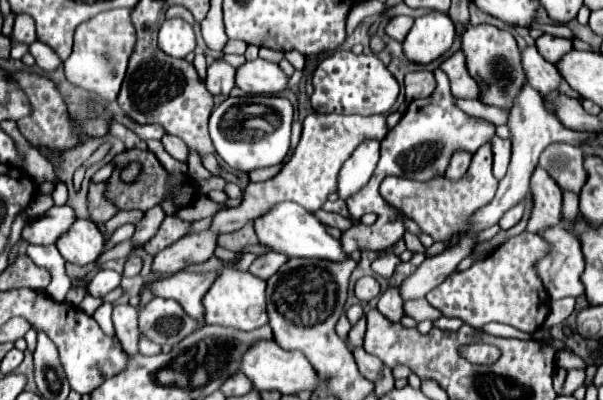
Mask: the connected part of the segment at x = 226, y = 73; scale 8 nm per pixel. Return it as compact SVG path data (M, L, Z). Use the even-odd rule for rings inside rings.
M216 59L208 67L206 89L216 97L216 95L228 95L232 87L234 87L234 67L224 63L222 59Z

